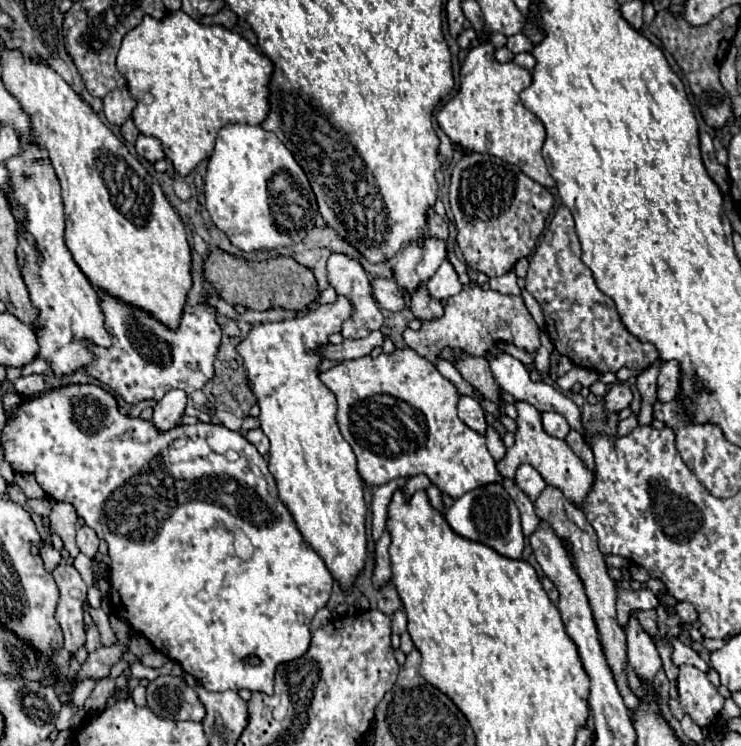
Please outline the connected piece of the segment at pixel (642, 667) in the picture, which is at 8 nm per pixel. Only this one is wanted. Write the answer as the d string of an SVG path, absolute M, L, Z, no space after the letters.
M635 618L629 620L625 632L627 632L629 666L633 666L635 674L641 678L643 684L653 684L655 674L661 670L661 658L657 654L655 644Z

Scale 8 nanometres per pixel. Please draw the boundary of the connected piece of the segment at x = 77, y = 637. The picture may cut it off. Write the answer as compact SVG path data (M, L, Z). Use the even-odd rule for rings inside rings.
M59 564L53 570L53 578L61 592L55 616L65 636L65 648L75 654L85 642L83 630L83 602L87 600L87 586L73 564Z

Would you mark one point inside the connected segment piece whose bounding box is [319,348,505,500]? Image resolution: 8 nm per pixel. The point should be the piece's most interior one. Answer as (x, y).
(399, 414)

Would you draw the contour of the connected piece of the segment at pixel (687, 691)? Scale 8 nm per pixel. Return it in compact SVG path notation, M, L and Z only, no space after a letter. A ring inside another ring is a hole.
M681 664L677 676L677 692L679 704L697 726L717 730L719 712L723 710L725 698L701 670L689 664Z

